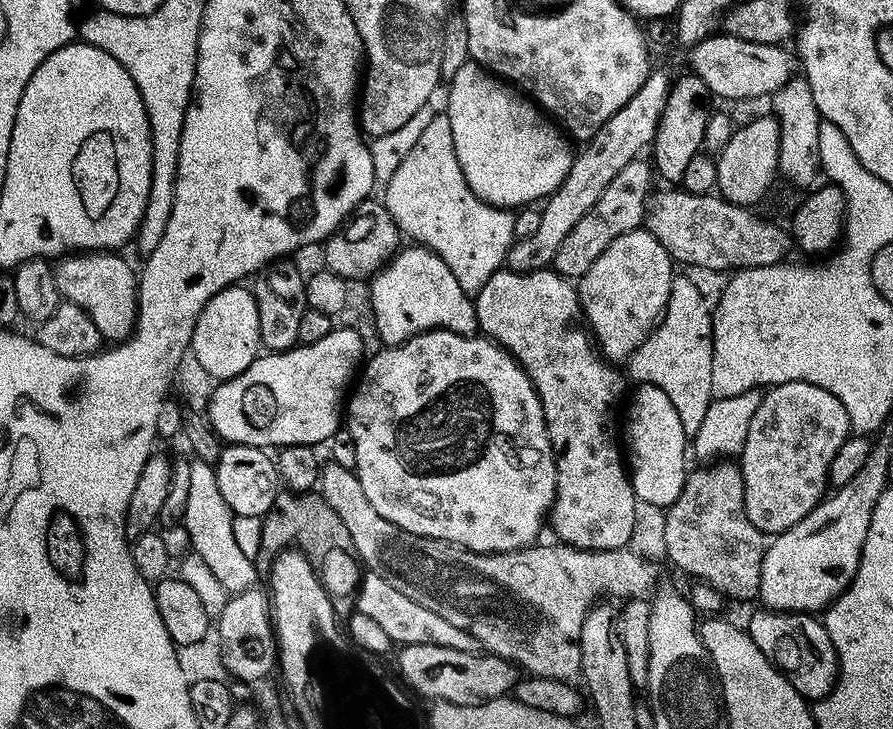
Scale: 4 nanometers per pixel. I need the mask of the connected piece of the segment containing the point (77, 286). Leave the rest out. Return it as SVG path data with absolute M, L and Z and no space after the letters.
M85 250L66 254L55 263L53 273L61 297L67 303L79 306L97 326L105 341L121 343L135 331L138 276L119 253Z

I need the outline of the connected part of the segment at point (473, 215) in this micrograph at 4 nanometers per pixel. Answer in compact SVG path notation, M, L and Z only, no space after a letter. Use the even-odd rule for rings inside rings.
M436 114L418 137L414 148L402 159L394 176L388 180L382 203L390 210L397 228L405 237L413 236L417 245L430 248L437 252L450 266L454 278L458 278L458 286L469 294L475 294L486 286L486 282L495 272L499 272L508 259L508 249L514 243L516 220L506 208L495 208L492 204L478 199L470 190L466 178L462 174L462 166L458 166L458 158L454 154L454 138L450 134L450 122L447 115Z

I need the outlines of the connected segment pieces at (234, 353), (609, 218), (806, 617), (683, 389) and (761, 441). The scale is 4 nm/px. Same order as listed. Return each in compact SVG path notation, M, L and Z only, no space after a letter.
M235 284L222 289L203 307L192 335L192 347L200 365L216 380L236 377L259 355L260 327L255 293Z
M639 159L631 160L623 170L614 174L610 186L602 190L602 198L582 214L582 218L575 224L574 230L566 234L562 241L562 246L558 246L558 254L552 260L551 267L565 278L579 278L594 266L594 258L627 232L637 231L641 227L646 211L646 201L650 195L648 189L648 176L644 173L644 168L640 165Z
M759 611L749 618L748 624L746 623L749 638L805 700L815 702L825 699L838 683L838 661L836 648L830 642L830 634L823 623L812 614Z
M677 275L668 306L659 324L652 329L626 364L627 371L640 384L653 384L674 402L678 418L682 418L685 437L695 437L702 418L706 418L708 405L712 403L712 312L704 305L704 296L692 280Z
M799 380L777 384L764 392L758 411L750 422L744 450L738 460L744 479L746 514L758 531L765 534L785 532L817 508L830 488L829 472L834 456L849 437L850 425L846 406L842 406L842 402L834 398L834 394L822 390L822 386Z

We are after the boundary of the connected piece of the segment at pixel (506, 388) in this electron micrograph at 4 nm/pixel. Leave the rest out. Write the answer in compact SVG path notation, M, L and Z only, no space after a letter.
M433 328L430 332L419 332L400 344L384 346L381 349L372 361L369 359L363 365L358 383L351 389L346 400L346 432L348 428L348 436L352 439L352 452L356 455L354 471L370 506L374 506L374 510L378 510L382 518L394 522L394 526L406 530L411 536L428 536L432 540L447 542L448 492L474 492L474 496L486 496L490 500L490 522L494 524L496 554L523 550L537 543L539 536L536 535L543 524L545 527L546 517L556 500L556 455L548 437L542 402L531 378L524 373L524 368L495 340L489 340L483 334L452 332L449 328Z

